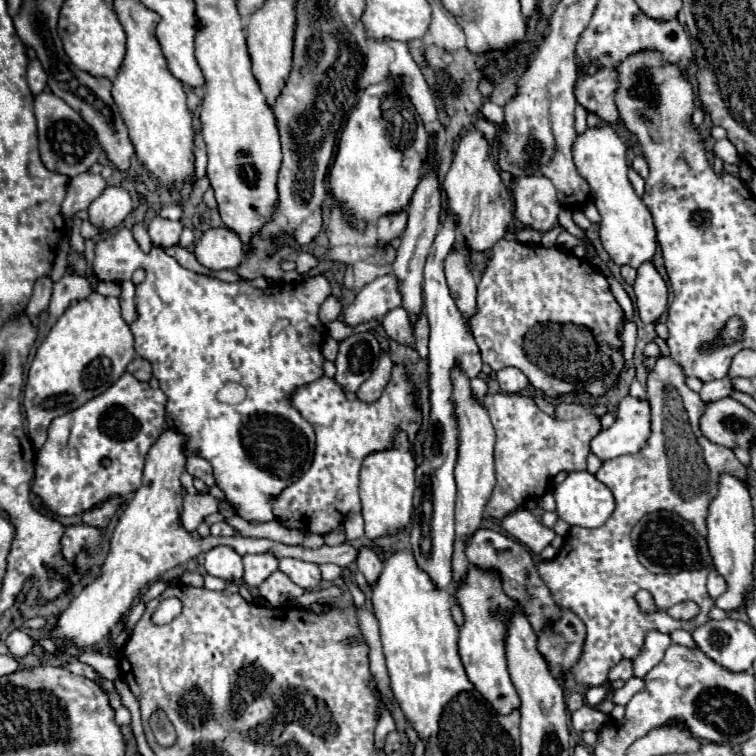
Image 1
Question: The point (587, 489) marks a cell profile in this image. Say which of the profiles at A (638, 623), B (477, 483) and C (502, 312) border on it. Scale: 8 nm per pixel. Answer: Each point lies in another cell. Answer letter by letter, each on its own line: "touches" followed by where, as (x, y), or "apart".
A: touches (611, 512)
B: apart
C: apart

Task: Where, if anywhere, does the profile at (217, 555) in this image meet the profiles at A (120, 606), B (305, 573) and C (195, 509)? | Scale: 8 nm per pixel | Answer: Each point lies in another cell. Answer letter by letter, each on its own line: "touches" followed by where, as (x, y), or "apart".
A: touches (228, 546)
B: apart
C: apart

